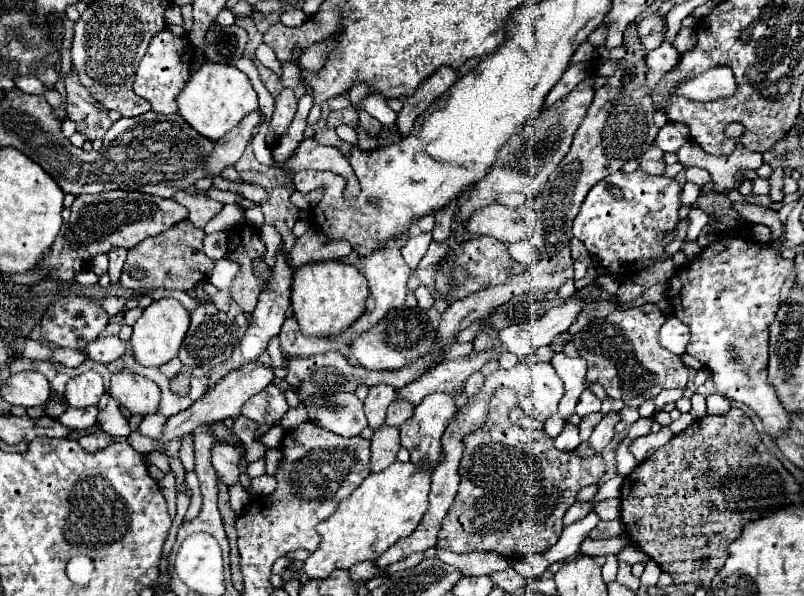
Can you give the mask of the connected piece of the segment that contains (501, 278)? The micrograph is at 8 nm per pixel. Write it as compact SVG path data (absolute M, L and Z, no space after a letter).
M480 236L480 238L474 238L474 240L468 240L468 242L462 242L458 248L456 248L456 258L454 258L454 264L456 264L456 270L454 270L454 280L458 282L458 288L456 288L456 294L454 298L448 294L448 278L444 274L446 270L446 264L448 264L448 258L442 260L442 266L438 268L438 276L436 276L436 290L448 300L460 300L464 296L468 296L470 292L478 292L478 290L484 290L484 288L490 288L490 286L496 286L496 284L504 284L512 278L512 264L514 264L514 258L508 254L508 246L496 238L490 238L490 236Z

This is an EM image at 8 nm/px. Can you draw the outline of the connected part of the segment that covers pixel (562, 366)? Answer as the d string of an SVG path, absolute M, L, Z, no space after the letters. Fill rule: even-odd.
M562 352L553 356L551 364L558 376L564 382L564 396L560 400L560 416L564 422L574 414L574 406L578 402L578 396L582 394L584 386L584 376L586 376L586 360L584 358L570 358Z

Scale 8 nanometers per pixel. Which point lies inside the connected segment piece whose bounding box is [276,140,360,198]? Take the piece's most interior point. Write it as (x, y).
(309, 155)

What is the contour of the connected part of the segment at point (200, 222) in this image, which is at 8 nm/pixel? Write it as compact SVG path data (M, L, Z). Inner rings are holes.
M181 190L174 194L173 199L180 204L184 204L190 214L188 214L188 220L196 226L206 226L206 222L220 212L222 208L222 202L216 202L212 198L208 198L205 192L195 190L189 192L187 190Z

